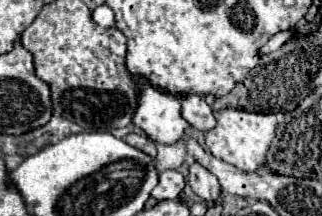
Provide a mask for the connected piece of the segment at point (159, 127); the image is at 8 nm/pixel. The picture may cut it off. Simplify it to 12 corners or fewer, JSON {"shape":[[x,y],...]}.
{"shape":[[144,85],[134,125],[172,145],[188,127],[180,99]]}

